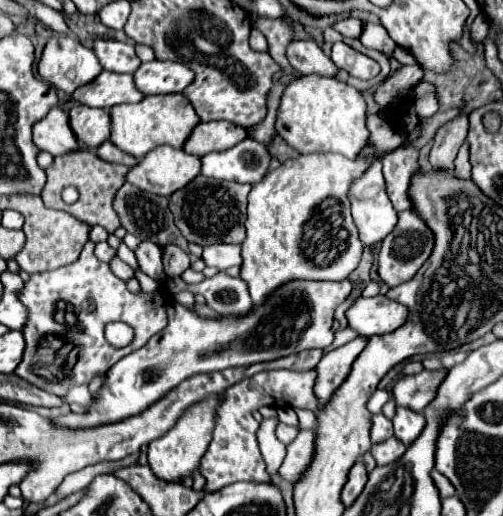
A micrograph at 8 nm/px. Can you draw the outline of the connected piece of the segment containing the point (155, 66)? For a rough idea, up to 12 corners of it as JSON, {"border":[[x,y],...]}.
{"border":[[143,62],[133,74],[143,94],[183,92],[195,74],[179,62]]}

